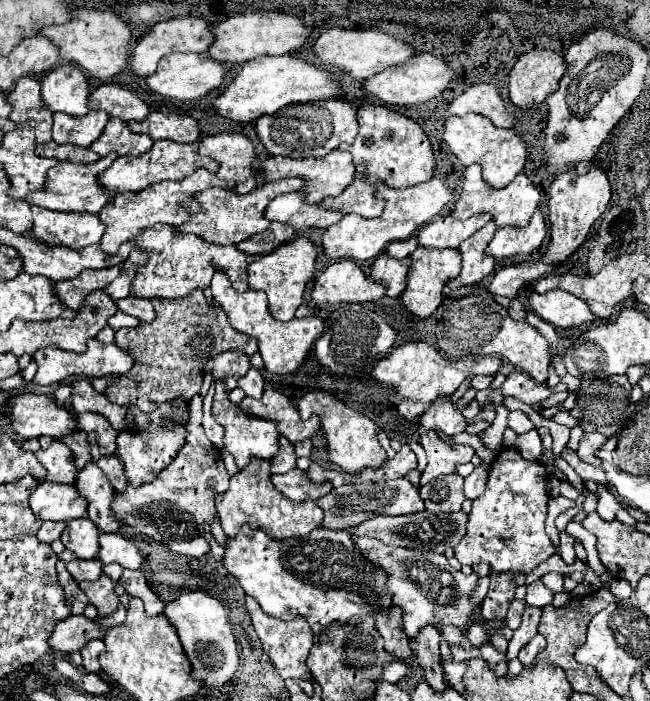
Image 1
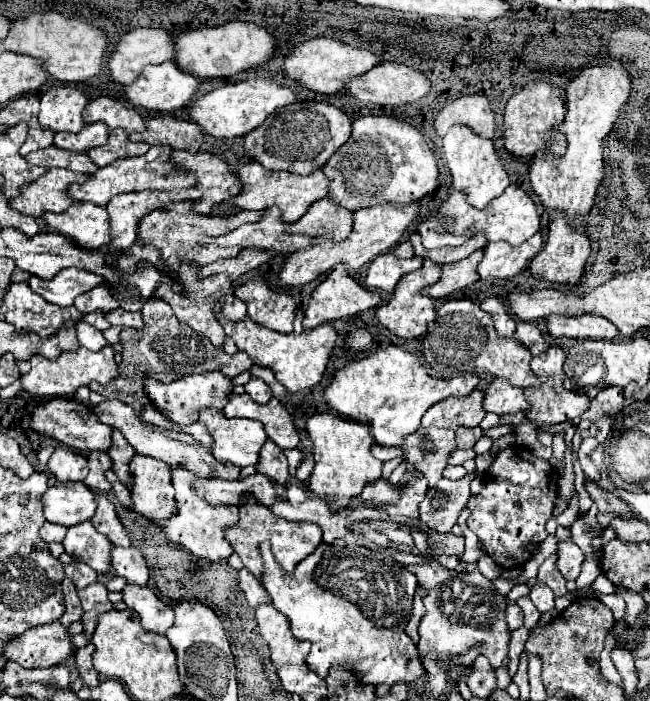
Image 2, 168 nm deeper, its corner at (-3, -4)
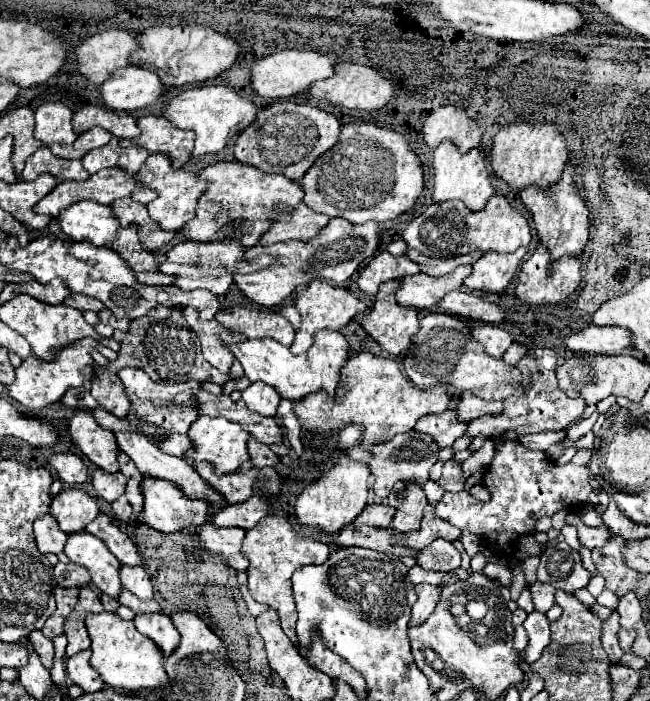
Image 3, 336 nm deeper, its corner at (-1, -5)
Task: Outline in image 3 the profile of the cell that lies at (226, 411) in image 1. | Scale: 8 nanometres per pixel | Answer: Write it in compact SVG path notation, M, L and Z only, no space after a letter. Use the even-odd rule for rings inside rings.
M200 415L190 425L188 437L194 443L194 453L190 453L190 457L214 463L216 473L234 473L244 461L250 461L246 447L250 433L224 417L214 419Z

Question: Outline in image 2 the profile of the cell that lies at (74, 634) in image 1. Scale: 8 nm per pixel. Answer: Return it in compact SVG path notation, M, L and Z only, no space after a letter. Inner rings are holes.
M60 622L30 628L4 648L6 660L18 662L22 668L50 668L62 664L70 654L74 654L70 634Z

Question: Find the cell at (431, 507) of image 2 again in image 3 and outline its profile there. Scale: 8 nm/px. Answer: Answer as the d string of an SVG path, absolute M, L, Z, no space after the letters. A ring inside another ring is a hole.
M426 505L424 509L424 517L422 517L422 523L420 523L420 529L414 531L414 533L408 533L406 535L408 541L400 541L412 549L424 549L426 545L430 545L434 539L442 537L446 541L454 541L460 537L460 529L454 527L452 523L440 519L434 515L432 511L432 505Z

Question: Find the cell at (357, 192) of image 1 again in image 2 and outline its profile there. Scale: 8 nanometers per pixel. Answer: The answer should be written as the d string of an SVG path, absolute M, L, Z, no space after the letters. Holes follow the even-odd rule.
M328 198L314 202L308 212L290 226L290 232L304 236L326 236L332 234L332 240L344 240L352 228L352 212L332 204Z

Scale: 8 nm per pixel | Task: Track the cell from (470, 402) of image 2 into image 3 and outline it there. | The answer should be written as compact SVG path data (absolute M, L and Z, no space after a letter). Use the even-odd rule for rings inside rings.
M446 409L438 415L420 417L420 421L416 423L414 429L420 433L432 435L440 447L448 447L468 431L468 423L458 419L456 409Z

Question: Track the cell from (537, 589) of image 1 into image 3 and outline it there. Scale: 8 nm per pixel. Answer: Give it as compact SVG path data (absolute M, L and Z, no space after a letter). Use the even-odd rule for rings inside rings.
M536 581L530 585L530 593L532 593L532 603L536 607L536 611L546 613L552 605L554 605L554 587L542 581Z

